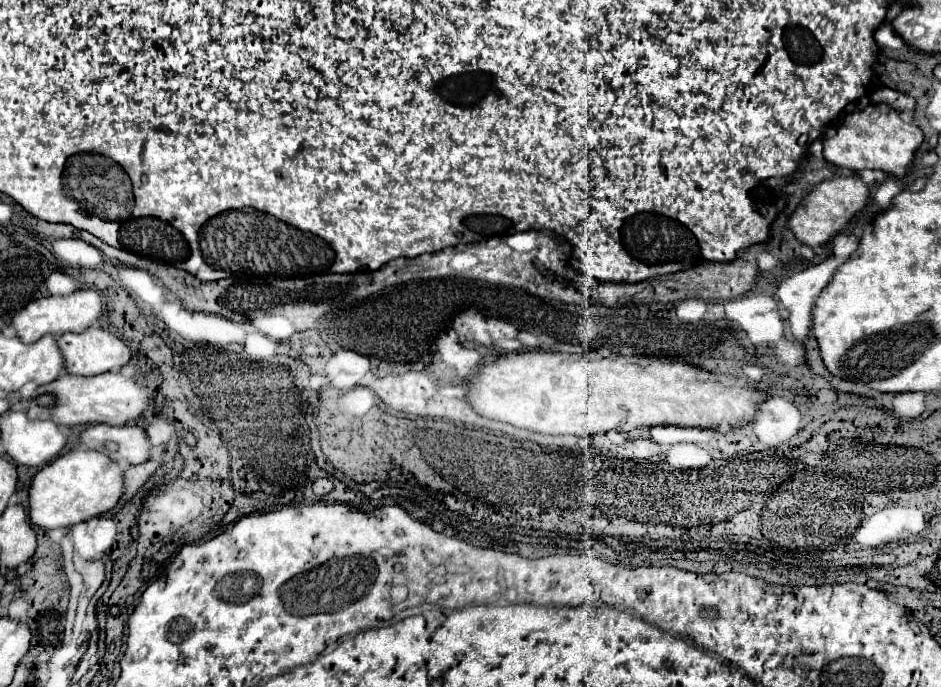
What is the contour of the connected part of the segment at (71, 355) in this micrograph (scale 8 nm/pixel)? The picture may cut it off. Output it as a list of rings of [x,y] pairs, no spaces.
[[[88,328],[80,334],[72,334],[66,332],[62,336],[58,336],[58,346],[60,352],[64,354],[64,368],[68,374],[74,376],[96,376],[96,374],[104,374],[110,370],[118,370],[124,364],[128,364],[132,352],[126,346],[126,342],[122,338],[118,338],[116,334],[102,330],[102,328]]]

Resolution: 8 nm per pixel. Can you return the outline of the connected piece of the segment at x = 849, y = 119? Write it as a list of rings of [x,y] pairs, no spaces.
[[[868,104],[862,112],[854,110],[842,116],[836,124],[836,134],[824,136],[824,158],[836,166],[862,170],[876,168],[892,176],[904,176],[912,164],[914,150],[922,144],[922,132],[916,124],[902,122],[900,114],[888,104]]]

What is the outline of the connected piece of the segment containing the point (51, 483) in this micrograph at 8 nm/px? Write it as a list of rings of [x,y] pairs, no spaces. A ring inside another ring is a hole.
[[[70,450],[68,454],[58,456],[38,470],[32,480],[28,494],[30,522],[40,528],[62,528],[112,510],[122,496],[122,474],[124,472],[106,454],[94,450]]]

